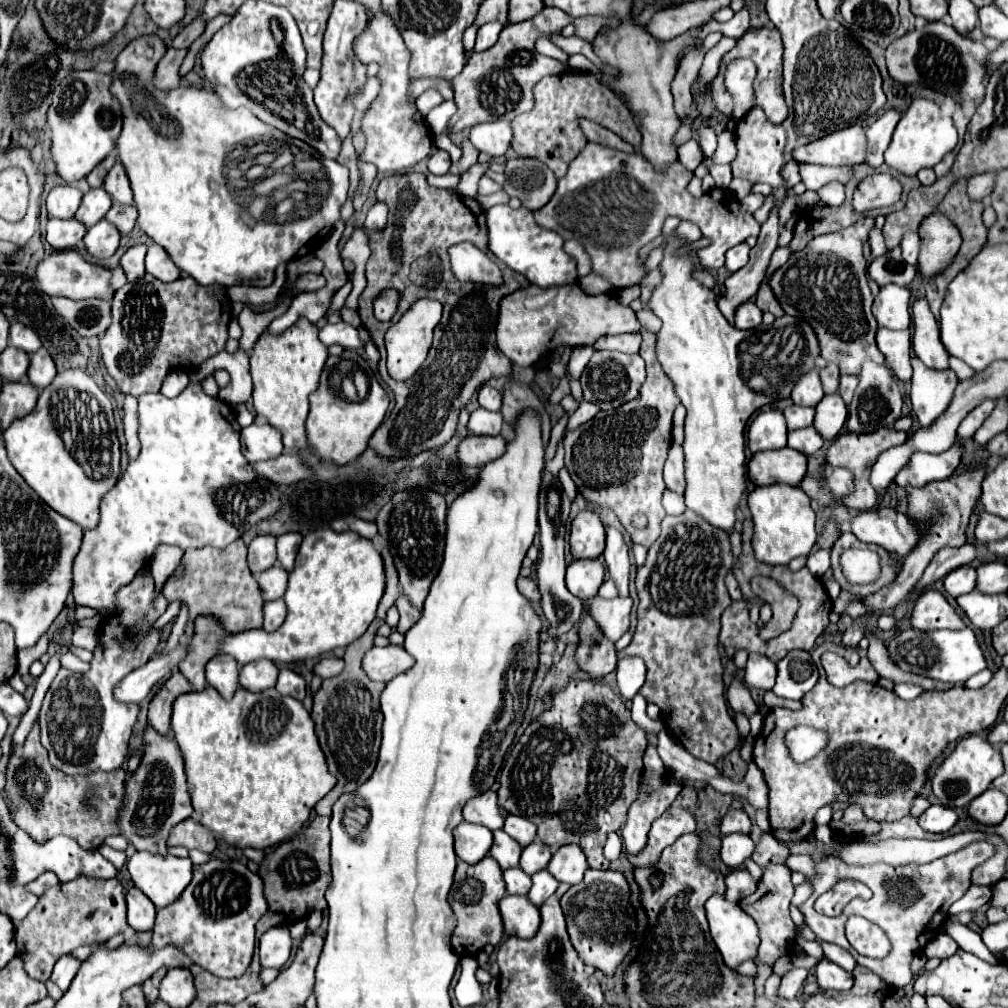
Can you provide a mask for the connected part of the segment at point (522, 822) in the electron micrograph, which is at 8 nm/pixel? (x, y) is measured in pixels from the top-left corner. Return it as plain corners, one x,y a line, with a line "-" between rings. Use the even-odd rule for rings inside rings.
508,815
502,829
504,829
512,839
516,839
522,847
530,845
530,843
536,839
536,825
530,823
528,819
524,819
524,817
518,817
518,815

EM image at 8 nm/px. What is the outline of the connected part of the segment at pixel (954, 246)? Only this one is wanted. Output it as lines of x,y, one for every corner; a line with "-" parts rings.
940,213
926,217
920,225
920,263
918,273
922,279
932,279
944,271
956,257
962,237
956,227

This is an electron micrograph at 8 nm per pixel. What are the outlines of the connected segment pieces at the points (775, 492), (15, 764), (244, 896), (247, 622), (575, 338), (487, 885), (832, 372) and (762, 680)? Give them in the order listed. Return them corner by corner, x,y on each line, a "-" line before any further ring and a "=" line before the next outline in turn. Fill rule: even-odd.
768,485
748,493
748,507
754,521
752,547
756,559
768,565
788,565
794,557
810,555
816,543
816,513
810,507
810,497
800,487
=
34,725
24,745
12,747
4,791
6,791
8,809
12,811
12,821
20,829
24,829
32,839
36,839
36,843
46,843
56,835
68,835
82,849
96,849
98,843
102,845
106,837
120,835
116,817
120,813
120,805
124,797
124,779
126,779
124,769
117,769
111,773
97,772
82,777
64,775
64,772
50,765
48,755
40,743
38,725
-
90,785
96,785
98,793
94,799
94,807
86,809
82,805
82,795
-
34,787
44,787
44,791
24,793
24,789
34,789
=
210,859
208,863
194,867
192,883
184,889
184,895
180,895
176,903
158,909
156,923
152,929
152,947
160,949
160,947
176,945
192,959
192,963
200,965
202,969
210,971
216,977
224,977
224,979
242,977
244,971
250,967
254,953
254,925
266,913
266,909
268,905
262,893
262,879
256,873
252,873
240,861
=
242,539
230,543
224,549
216,547
198,547
184,551
182,563
186,565
186,573
180,579
168,579
162,593
168,601
180,599
188,605
190,621
186,625
186,635
192,635
192,623
198,615
214,615
222,621
222,625
230,633
240,633
248,629
262,627
262,605
264,599
260,595
260,587
246,563
246,545
=
576,283
550,289
530,285
528,289
504,295
504,299
500,301
496,343
498,349
514,365
530,367
560,345
594,345
596,339
600,339
602,335
618,335
632,331
640,331
636,313
630,307
622,305
614,295
586,295
=
488,855
476,865
458,861
454,883
448,895
450,907
456,915
456,929
452,933
452,947
460,957
476,957
486,945
498,945
502,941
504,929
498,913
498,899
504,897
506,885
502,879
500,865
=
830,363
826,369
820,369
820,379
822,379
822,385
824,385
824,393
836,393
838,391
838,379
840,379
840,373
838,373
838,367
834,363
=
750,653
744,669
744,683
748,687
768,691
774,687
774,681
776,681
776,665
766,655

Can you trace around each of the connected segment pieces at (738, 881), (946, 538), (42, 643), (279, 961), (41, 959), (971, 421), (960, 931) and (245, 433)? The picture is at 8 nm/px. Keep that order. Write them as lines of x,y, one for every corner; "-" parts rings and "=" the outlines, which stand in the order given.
736,869
726,877
726,893
728,901
740,901
754,893
754,879
748,875
746,869
=
978,465
974,469
966,469
962,475
954,475
950,479
944,479
944,481
932,481
924,487
908,487
908,515
916,521
920,521
922,529
924,529
924,535
920,539
920,543
916,545
916,549
904,557
904,567
902,567
902,573
900,577
890,583
888,587
880,589
878,593
870,595
868,599
864,599
864,605
868,607
868,613
862,621
854,621
852,627
848,627
844,633
842,633
842,645
844,647
858,647
858,641
864,637
866,633
866,627
868,627
868,615
878,615
886,609
892,609
896,605
900,605
908,593
912,591
912,587
918,583
918,579
922,577
924,569
928,567
928,563
932,561
932,557
942,549
942,547
960,547
966,543
966,537
964,537
964,531
966,531
966,525
968,525
968,519
970,519
970,513
974,509
974,505
978,503
980,499
980,483
984,479
984,469
980,469
=
44,635
34,647
30,647
30,649
20,649
20,651
18,651
18,673
20,673
20,675
26,675
28,669
30,669
30,665
32,665
34,661
38,661
38,659
46,653
46,649
48,649
48,637
46,637
46,635
=
274,927
268,929
260,937
260,963
262,967
284,967
284,963
290,959
292,949
292,937
288,927
=
78,877
70,883
60,883
48,889
38,905
28,913
26,919
16,925
16,943
18,943
18,957
24,961
26,973
36,981
48,981
54,963
74,949
82,945
96,945
104,943
114,935
124,935
128,929
126,923
126,901
124,901
124,887
118,879
94,879
94,877
=
986,399
984,403
980,403
980,407
974,407
974,411
970,411
966,417
964,417
964,421
960,423
960,427
958,427
958,435
962,437
962,439
972,439
972,435
974,435
974,431
984,423
984,419
992,413
992,409
994,409
994,401
992,399
=
948,923
946,925
946,933
960,945
960,949
970,951
974,955
978,955
980,959
984,959
986,963
998,963
998,959
988,951
988,947
982,943
980,935
976,931
972,931
966,925
960,923
=
252,423
242,429
242,455
248,461
266,461
282,453
282,435
268,423

